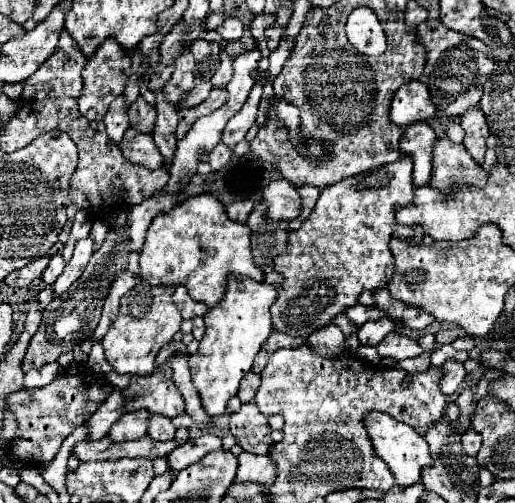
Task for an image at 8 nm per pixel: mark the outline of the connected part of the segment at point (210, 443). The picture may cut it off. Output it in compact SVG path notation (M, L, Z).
M205 433L193 441L183 443L181 447L177 447L175 451L171 451L165 459L171 471L181 471L191 463L197 463L203 455L211 453L211 451L219 451L221 449L221 439L217 435Z

